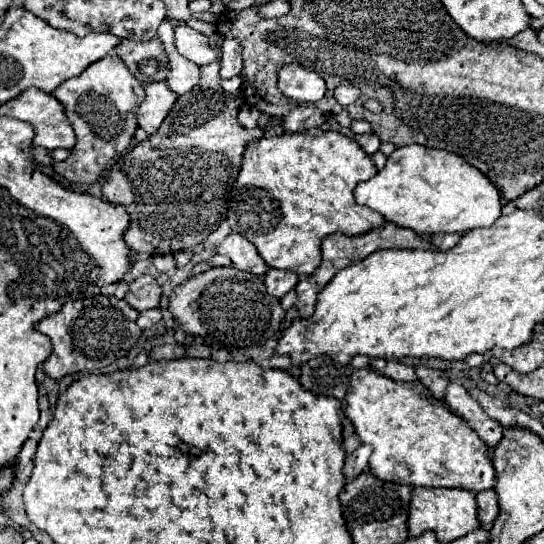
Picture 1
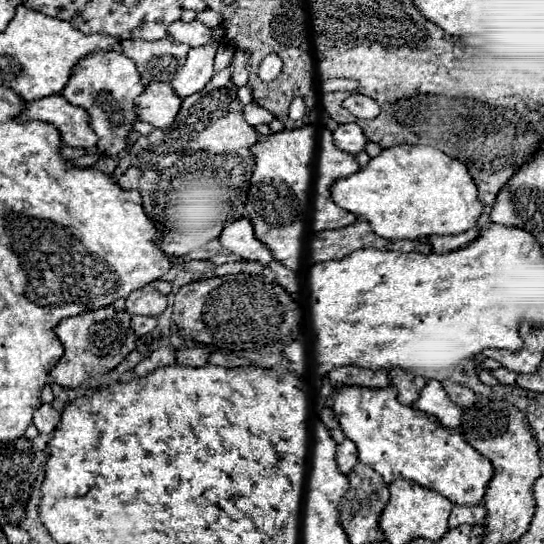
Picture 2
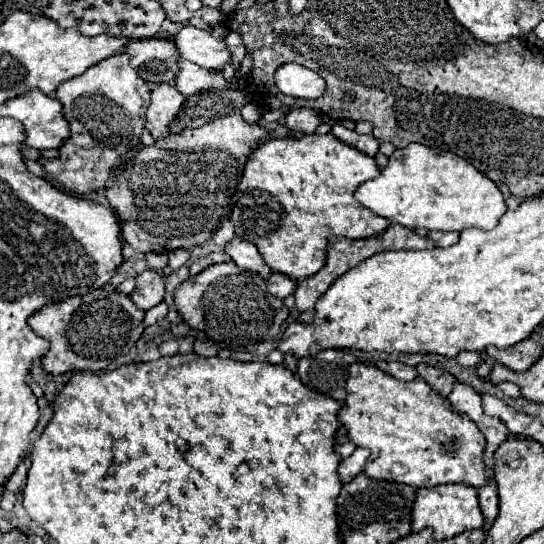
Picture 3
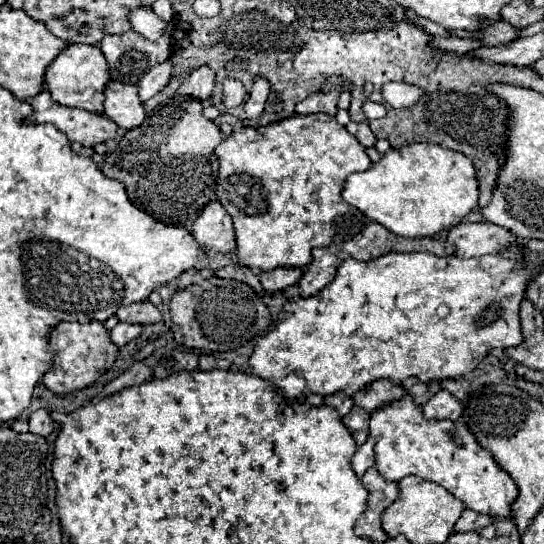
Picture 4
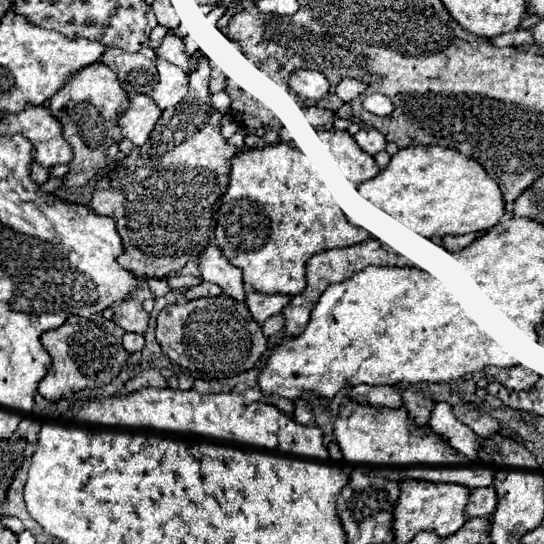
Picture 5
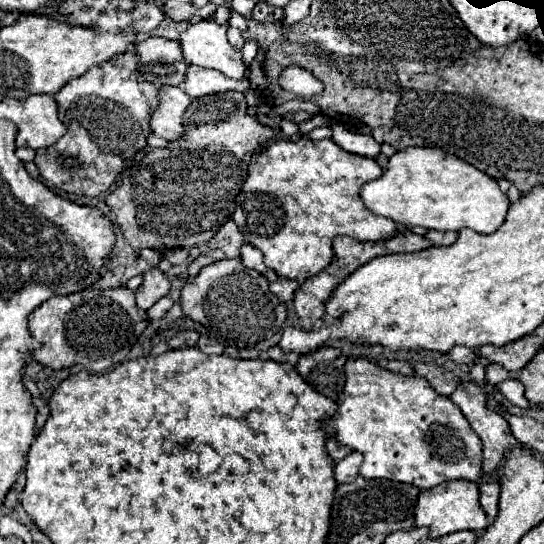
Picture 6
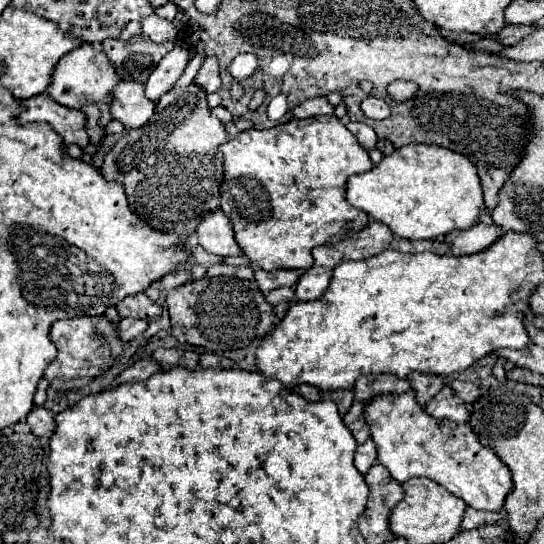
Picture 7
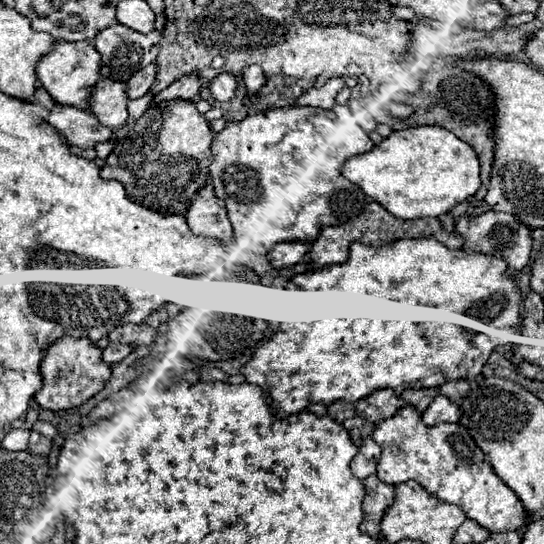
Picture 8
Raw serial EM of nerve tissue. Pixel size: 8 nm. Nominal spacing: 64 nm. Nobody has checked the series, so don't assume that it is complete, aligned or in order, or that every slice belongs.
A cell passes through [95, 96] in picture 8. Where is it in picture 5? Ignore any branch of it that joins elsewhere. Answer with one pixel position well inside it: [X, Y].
[135, 125]

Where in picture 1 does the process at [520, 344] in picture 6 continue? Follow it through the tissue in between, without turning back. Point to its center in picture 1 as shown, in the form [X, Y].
[526, 358]

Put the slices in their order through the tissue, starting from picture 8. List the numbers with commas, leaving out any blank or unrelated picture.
8, 4, 7, 2, 5, 1, 3, 6

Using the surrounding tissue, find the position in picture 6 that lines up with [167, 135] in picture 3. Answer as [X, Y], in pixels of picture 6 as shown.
[167, 135]

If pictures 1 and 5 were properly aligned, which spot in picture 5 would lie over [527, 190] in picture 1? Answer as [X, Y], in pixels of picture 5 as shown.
[534, 190]

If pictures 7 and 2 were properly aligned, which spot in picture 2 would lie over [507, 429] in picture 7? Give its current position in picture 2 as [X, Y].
[494, 429]

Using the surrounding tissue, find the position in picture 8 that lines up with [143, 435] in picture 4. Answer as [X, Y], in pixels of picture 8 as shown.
[145, 442]

